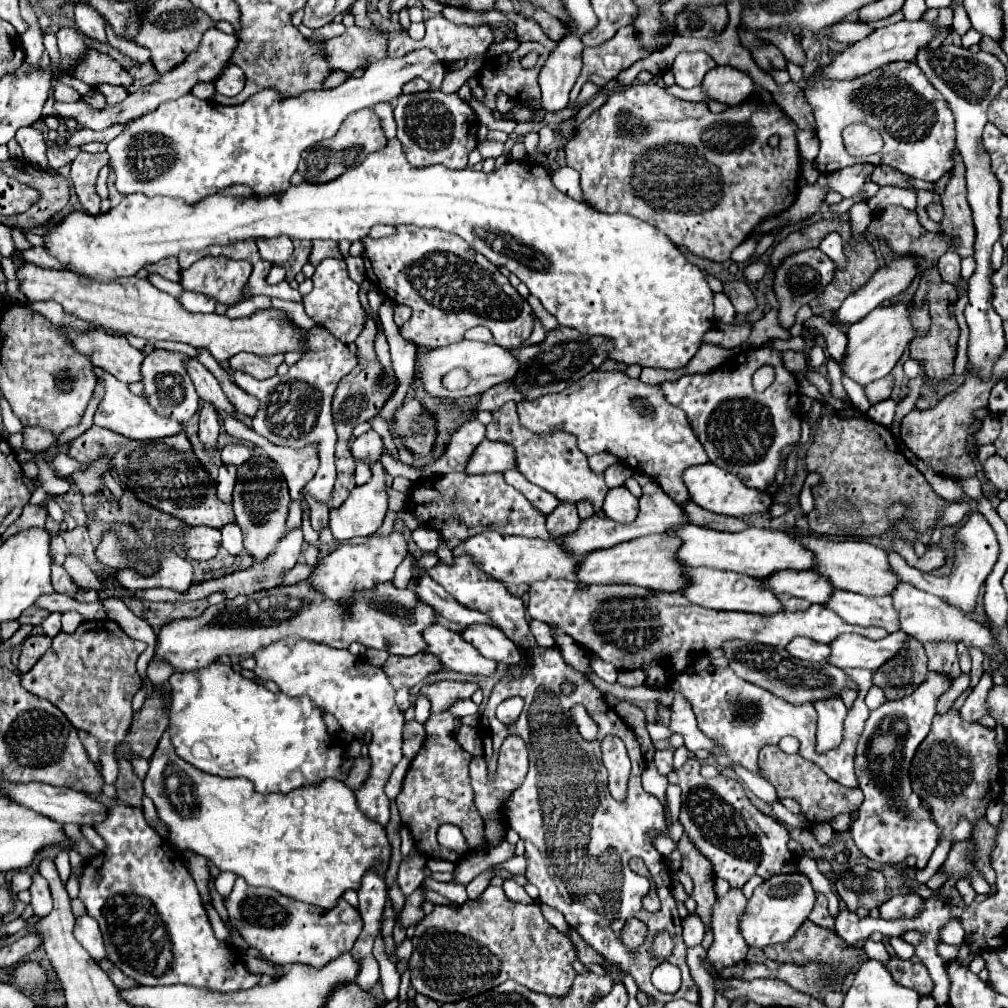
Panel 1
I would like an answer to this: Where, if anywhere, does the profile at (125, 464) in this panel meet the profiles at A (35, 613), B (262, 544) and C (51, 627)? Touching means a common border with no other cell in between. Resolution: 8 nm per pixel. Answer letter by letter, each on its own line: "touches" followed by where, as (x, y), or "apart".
A: apart
B: touches (233, 512)
C: apart

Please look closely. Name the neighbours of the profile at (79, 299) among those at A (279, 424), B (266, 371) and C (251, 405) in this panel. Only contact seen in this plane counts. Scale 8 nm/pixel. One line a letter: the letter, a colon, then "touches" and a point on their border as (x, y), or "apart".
A: touches (308, 344)
B: touches (255, 354)
C: touches (210, 353)

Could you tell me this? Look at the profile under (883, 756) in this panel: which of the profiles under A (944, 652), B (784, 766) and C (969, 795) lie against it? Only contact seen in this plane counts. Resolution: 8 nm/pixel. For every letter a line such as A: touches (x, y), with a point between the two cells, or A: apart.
A: touches (941, 673)
B: touches (862, 799)
C: touches (911, 786)

